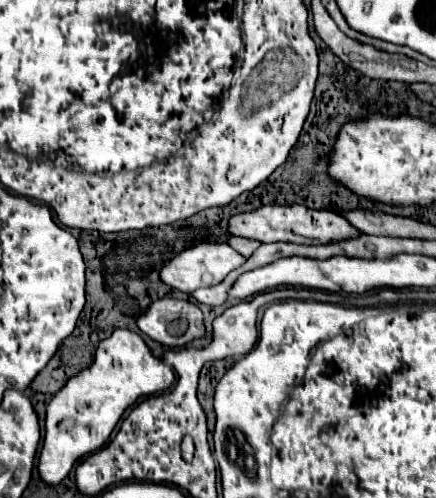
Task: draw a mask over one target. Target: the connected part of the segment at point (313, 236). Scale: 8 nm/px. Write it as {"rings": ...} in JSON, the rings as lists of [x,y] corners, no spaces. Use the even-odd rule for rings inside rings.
{"rings":[[[294,204],[294,206],[262,206],[254,212],[238,214],[230,218],[230,232],[234,236],[252,238],[258,242],[292,242],[292,244],[330,244],[330,242],[342,242],[356,236],[362,236],[358,228],[352,228],[344,216],[330,212],[330,210],[310,210],[306,206]]]}

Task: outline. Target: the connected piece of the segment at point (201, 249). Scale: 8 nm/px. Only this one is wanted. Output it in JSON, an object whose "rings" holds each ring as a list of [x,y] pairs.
{"rings":[[[200,242],[180,254],[176,254],[162,270],[160,270],[160,278],[180,290],[180,292],[194,292],[196,288],[204,288],[204,286],[214,286],[220,284],[220,280],[224,280],[232,270],[236,270],[240,264],[244,264],[244,256],[240,256],[234,248],[230,248],[228,244],[212,244],[212,242]]]}

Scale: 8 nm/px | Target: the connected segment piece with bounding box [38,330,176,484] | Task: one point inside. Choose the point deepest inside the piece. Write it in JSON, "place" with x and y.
{"place":[81,417]}

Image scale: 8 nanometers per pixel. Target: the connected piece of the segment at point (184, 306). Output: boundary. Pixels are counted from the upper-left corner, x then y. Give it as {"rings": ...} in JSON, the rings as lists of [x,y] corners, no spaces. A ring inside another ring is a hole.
{"rings":[[[178,298],[156,300],[148,312],[138,318],[138,328],[152,340],[170,348],[182,348],[206,334],[198,304]]]}

